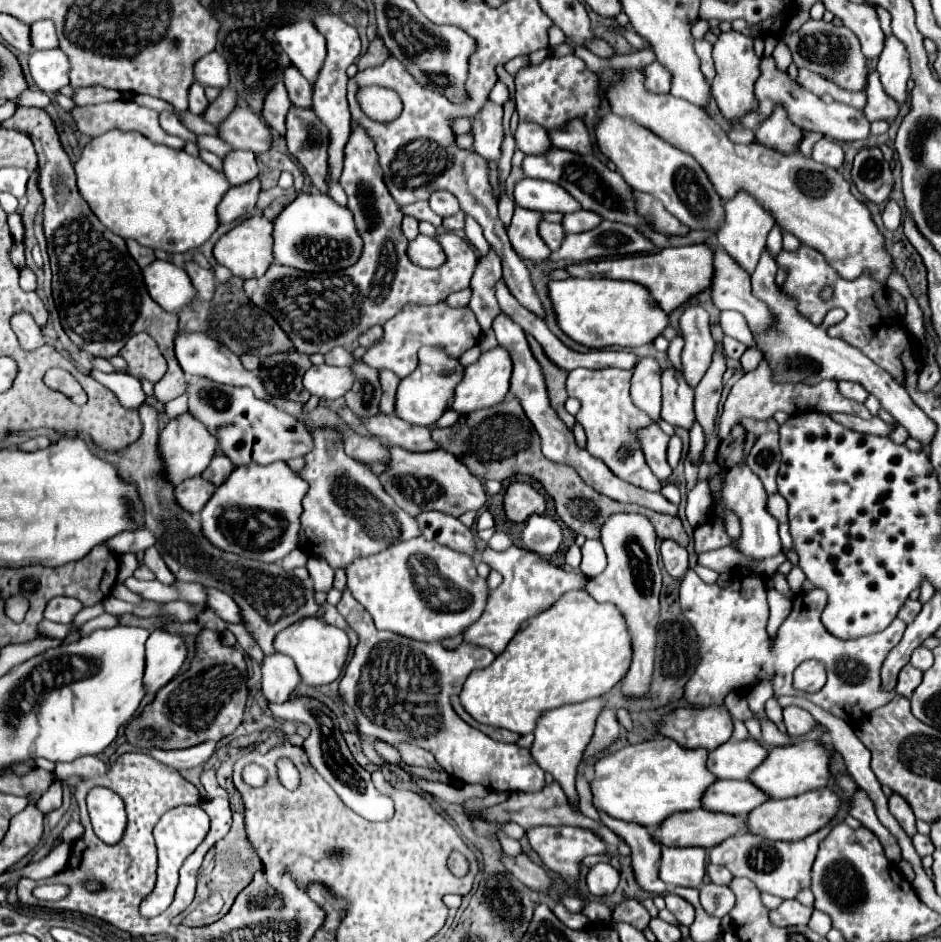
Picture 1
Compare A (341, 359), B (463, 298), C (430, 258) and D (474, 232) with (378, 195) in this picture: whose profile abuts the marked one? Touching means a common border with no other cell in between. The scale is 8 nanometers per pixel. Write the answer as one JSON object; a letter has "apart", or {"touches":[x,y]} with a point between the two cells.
{"A":{"touches":[336,347]},"B":{"touches":[456,291]},"C":{"touches":[424,267]},"D":{"touches":[470,245]}}

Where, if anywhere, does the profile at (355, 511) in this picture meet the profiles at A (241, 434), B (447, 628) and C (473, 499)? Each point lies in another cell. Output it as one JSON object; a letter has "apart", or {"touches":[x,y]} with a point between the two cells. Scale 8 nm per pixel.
{"A":{"touches":[312,442]},"B":{"touches":[381,550]},"C":{"touches":[394,499]}}

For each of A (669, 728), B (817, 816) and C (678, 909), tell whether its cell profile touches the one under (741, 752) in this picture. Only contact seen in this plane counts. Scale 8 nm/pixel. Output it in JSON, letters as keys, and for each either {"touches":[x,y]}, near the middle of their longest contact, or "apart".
{"A":{"touches":[720,745]},"B":"apart","C":"apart"}

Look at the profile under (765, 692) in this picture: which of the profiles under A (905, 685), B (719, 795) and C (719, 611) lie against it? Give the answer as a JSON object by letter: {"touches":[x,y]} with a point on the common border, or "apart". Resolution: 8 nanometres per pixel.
{"A":"apart","B":"apart","C":{"touches":[760,682]}}

